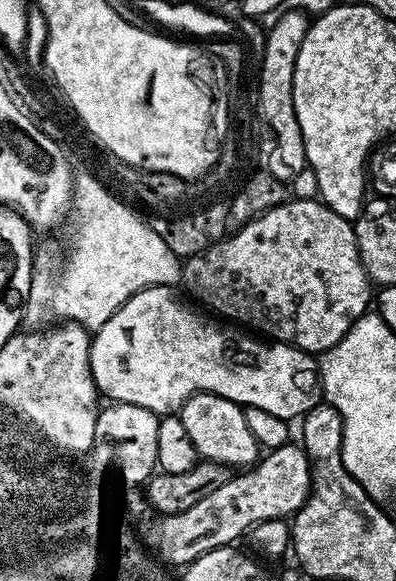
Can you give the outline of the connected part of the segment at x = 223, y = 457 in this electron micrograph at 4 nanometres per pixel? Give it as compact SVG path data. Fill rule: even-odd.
M198 392L183 403L177 415L202 459L228 466L251 466L260 459L261 445L249 430L244 409L229 398L221 398L212 392Z

